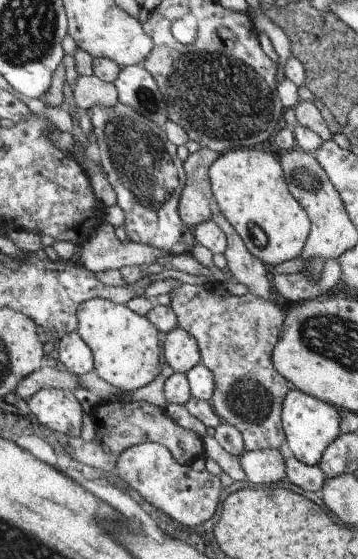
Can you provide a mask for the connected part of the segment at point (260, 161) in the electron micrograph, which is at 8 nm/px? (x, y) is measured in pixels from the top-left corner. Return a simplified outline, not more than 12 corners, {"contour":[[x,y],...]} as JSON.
{"contour":[[221,154],[220,212],[269,269],[302,254],[311,222],[278,156]]}

